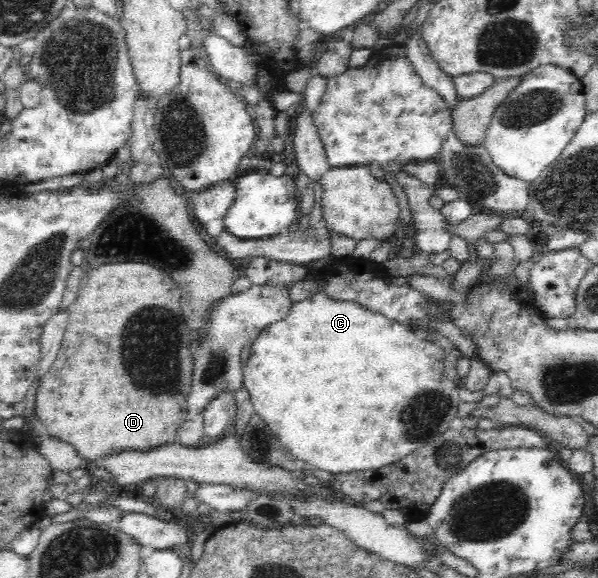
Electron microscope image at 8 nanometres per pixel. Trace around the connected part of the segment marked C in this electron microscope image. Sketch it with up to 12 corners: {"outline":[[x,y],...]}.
{"outline":[[324,293],[243,383],[297,461],[395,464],[461,402],[446,348]]}

